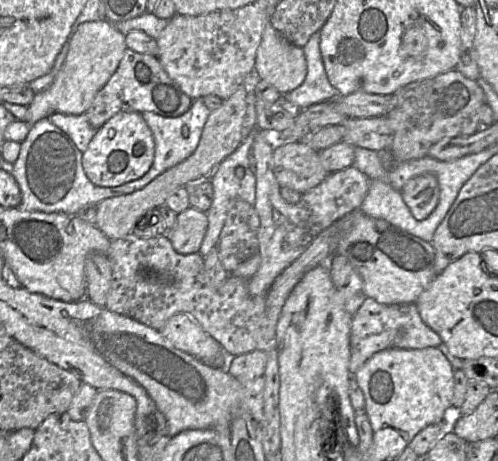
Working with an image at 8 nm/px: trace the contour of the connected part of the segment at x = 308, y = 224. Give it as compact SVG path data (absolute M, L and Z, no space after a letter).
M261 130L253 134L252 156L256 162L255 210L259 216L258 253L261 263L249 279L252 295L266 295L278 275L294 262L326 228L345 215L360 209L370 186L371 179L351 166L329 174L319 185L301 195L295 204L286 202L280 193L273 172L274 145L272 136Z

